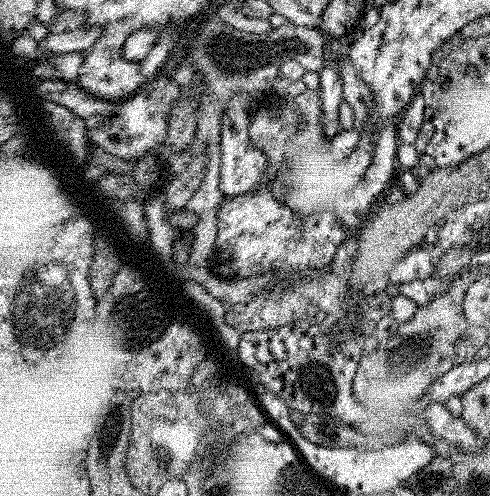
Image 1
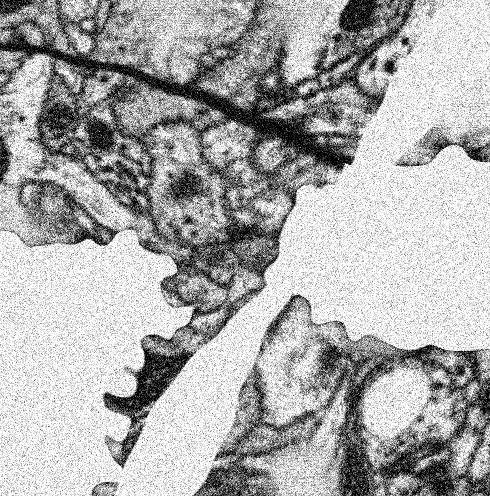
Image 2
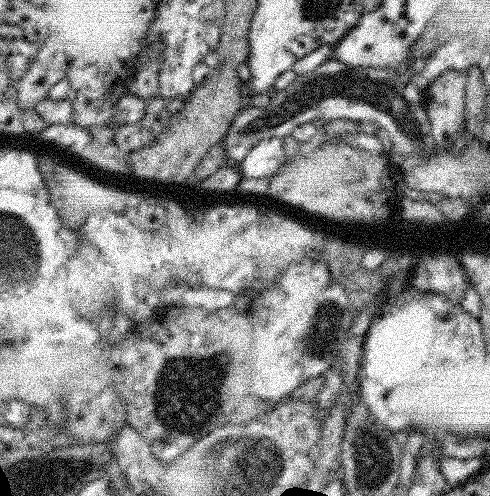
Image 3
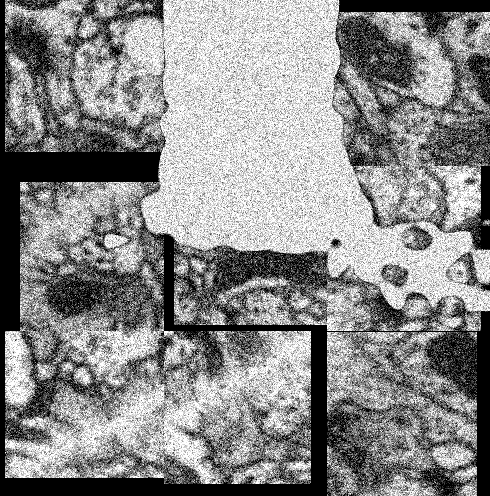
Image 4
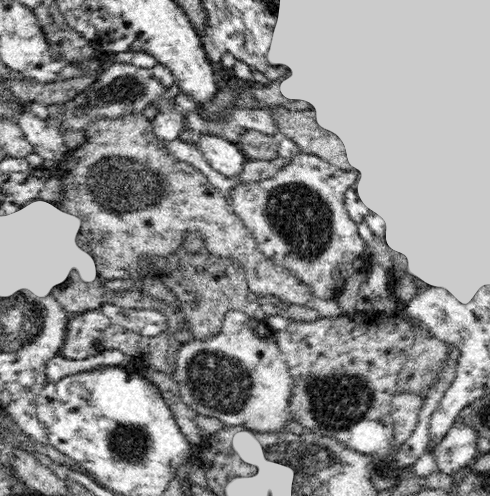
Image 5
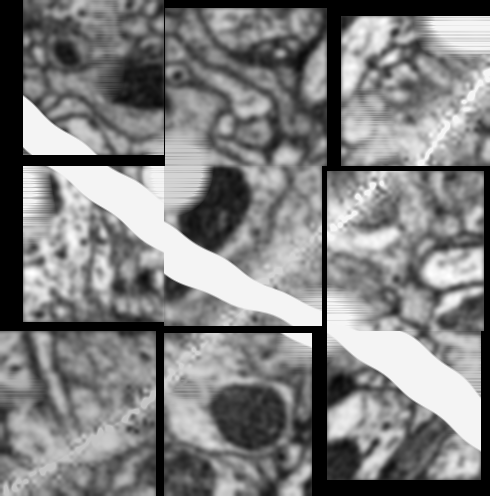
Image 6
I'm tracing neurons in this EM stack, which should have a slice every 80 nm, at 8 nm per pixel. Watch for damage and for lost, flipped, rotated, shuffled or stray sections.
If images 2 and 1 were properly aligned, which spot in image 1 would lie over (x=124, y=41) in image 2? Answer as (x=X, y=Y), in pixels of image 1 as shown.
(x=437, y=346)

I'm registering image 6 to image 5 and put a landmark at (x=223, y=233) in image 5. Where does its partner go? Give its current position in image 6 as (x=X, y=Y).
(x=294, y=218)

